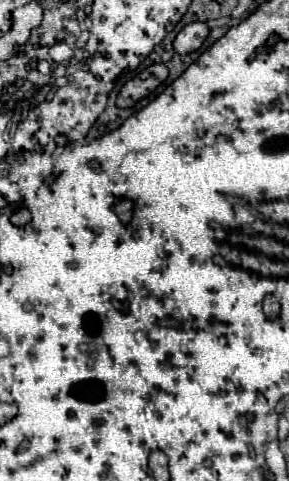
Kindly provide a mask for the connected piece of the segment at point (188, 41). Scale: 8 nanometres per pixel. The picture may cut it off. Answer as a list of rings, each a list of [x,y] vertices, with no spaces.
[[[191,22],[175,36],[173,48],[179,54],[189,54],[193,50],[199,50],[199,46],[207,38],[207,34],[209,34],[209,26],[205,22]]]

